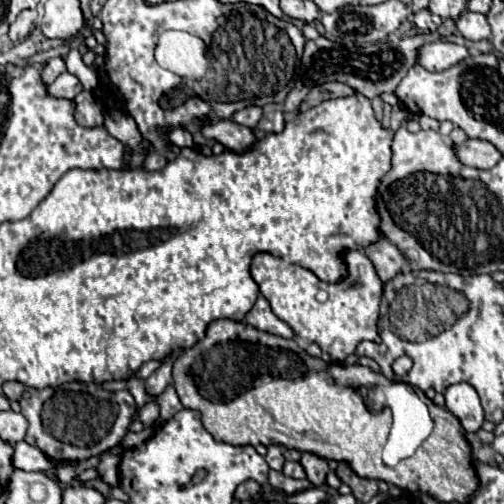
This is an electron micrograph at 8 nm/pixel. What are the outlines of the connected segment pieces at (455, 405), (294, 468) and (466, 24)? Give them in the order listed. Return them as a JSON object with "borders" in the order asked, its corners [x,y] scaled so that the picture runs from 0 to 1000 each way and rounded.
{"borders":[[[[907,760],[883,776],[887,812],[915,835],[923,855],[950,855],[958,843],[958,808],[946,776],[931,760]]],[[[565,915],[562,938],[565,938],[569,946],[581,946],[581,950],[601,950],[601,946],[605,946],[605,935],[601,935],[597,919],[589,919],[589,915]]],[[[923,22],[907,38],[907,58],[923,77],[935,81],[954,81],[954,77],[974,77],[974,54],[966,46],[966,34],[954,26]]]]}

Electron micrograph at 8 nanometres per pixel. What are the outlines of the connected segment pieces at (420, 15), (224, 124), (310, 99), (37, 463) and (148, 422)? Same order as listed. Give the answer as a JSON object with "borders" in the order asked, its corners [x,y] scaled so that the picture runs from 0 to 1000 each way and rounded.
{"borders":[[[[839,18],[839,22],[823,26],[823,50],[835,62],[855,62],[859,65],[875,50],[875,38],[867,30],[859,30],[851,18]]],[[[435,236],[427,244],[399,244],[399,268],[407,276],[427,276],[438,288],[446,288],[458,300],[486,300],[490,292],[498,292],[498,284],[506,284],[502,264],[494,260],[494,252],[482,252],[474,244],[466,244],[462,236]]],[[[641,165],[641,169],[625,169],[617,181],[613,181],[613,188],[609,188],[609,196],[597,204],[597,212],[593,212],[593,220],[609,220],[609,216],[617,216],[617,212],[625,212],[625,208],[633,208],[637,200],[645,200],[645,196],[665,196],[665,192],[688,192],[688,188],[700,188],[704,181],[692,173],[692,169],[685,169],[685,165]]],[[[38,875],[30,883],[26,919],[42,935],[93,935],[93,931],[105,931],[109,927],[105,915],[93,903],[85,903],[73,887],[62,887],[50,875]]],[[[292,800],[292,804],[276,815],[276,835],[280,835],[288,847],[300,847],[312,831],[315,831],[315,804],[312,804],[312,800]]]]}

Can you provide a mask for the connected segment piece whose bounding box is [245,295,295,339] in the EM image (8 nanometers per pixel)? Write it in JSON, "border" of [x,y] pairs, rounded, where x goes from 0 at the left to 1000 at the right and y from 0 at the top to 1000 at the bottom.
{"border":[[[522,585],[510,589],[510,597],[506,597],[502,613],[490,621],[486,637],[514,657],[530,657],[530,661],[558,665],[558,669],[569,669],[569,673],[585,669],[585,657],[577,657],[577,649],[569,641],[562,641],[554,629],[542,625],[542,617],[538,617],[538,609],[534,609],[534,601]]]}

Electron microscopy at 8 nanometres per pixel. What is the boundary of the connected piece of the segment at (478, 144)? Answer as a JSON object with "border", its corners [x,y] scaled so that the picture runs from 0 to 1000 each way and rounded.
{"border":[[[927,276],[919,288],[899,288],[907,315],[927,331],[974,335],[998,312],[970,280],[958,276]]]}

